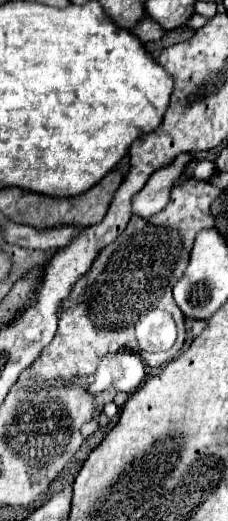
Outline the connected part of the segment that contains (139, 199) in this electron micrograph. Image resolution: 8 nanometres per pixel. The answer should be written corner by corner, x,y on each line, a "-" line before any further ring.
180,155
174,159
174,163
170,163
164,169
158,169
156,173
150,175
150,179
146,181
146,185
132,197
132,215
136,217
152,217
158,211
162,211
168,203
170,197
170,187
174,185
174,181
180,177
182,167
190,161
190,155

